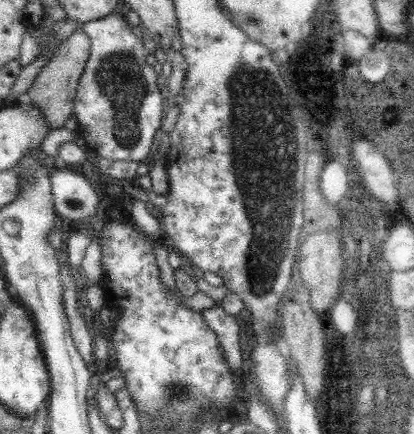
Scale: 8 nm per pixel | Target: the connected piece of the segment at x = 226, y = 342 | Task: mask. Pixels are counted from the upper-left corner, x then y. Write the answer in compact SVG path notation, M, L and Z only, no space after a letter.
M214 305L209 309L201 312L210 327L218 334L219 348L225 354L226 363L230 366L231 371L239 368L243 362L241 350L239 349L239 326L233 316L219 305Z

